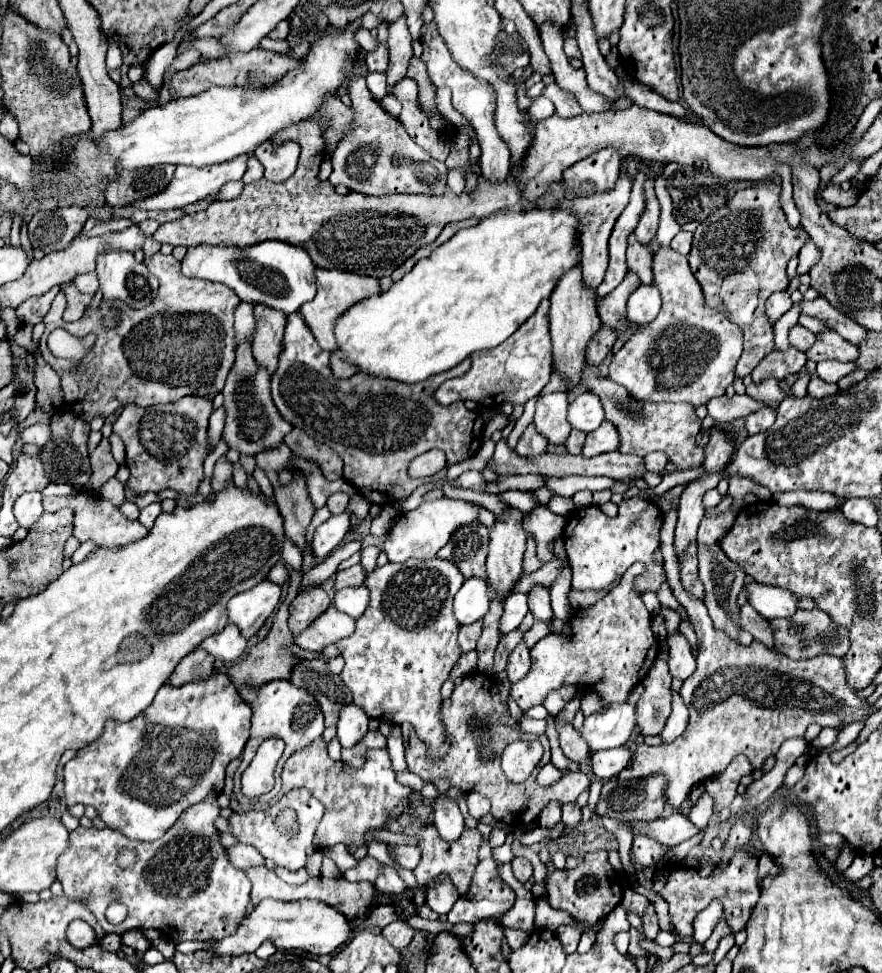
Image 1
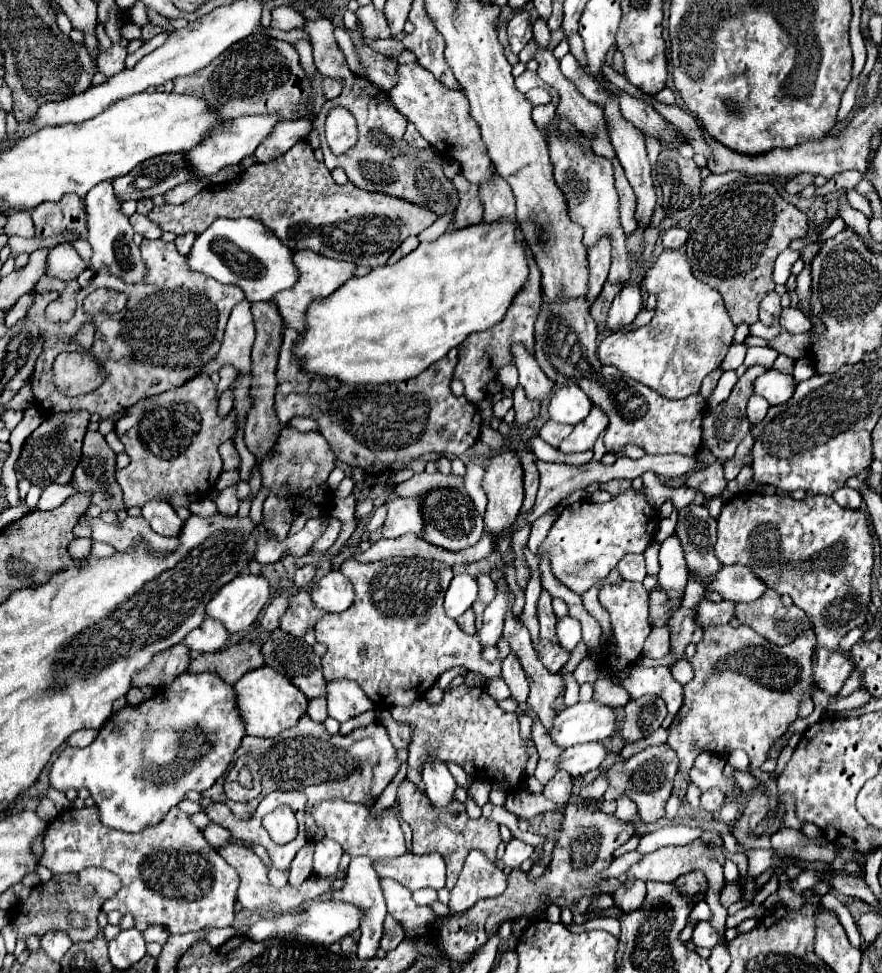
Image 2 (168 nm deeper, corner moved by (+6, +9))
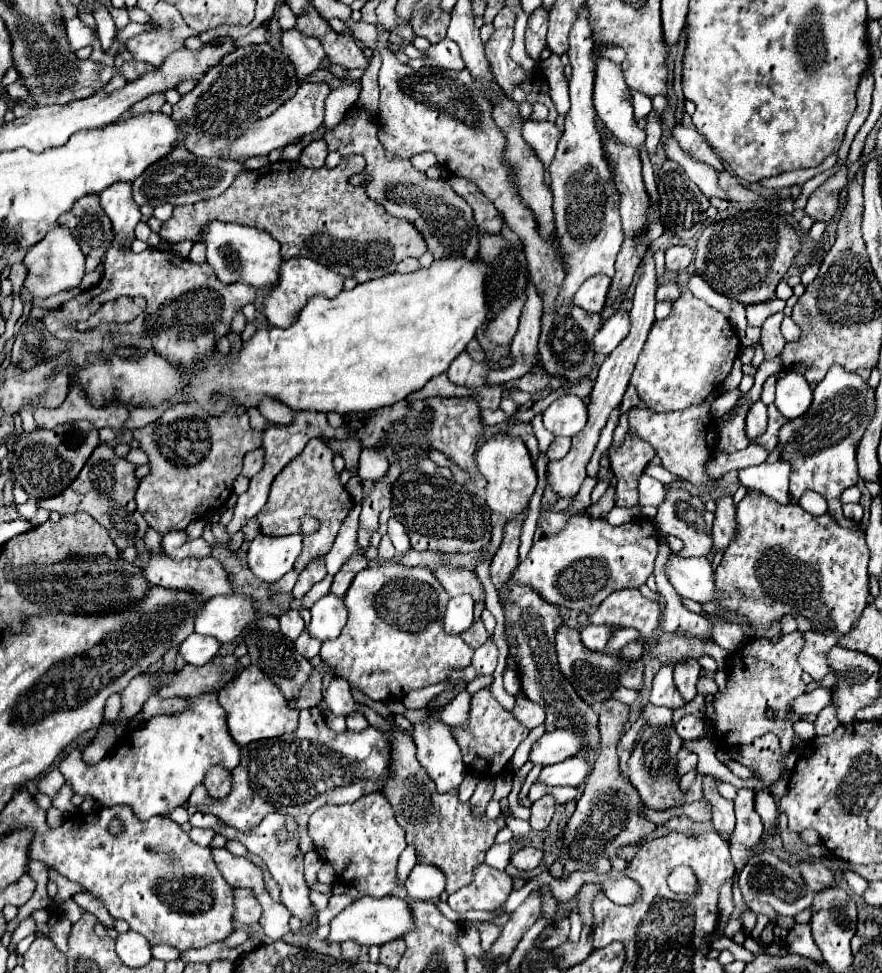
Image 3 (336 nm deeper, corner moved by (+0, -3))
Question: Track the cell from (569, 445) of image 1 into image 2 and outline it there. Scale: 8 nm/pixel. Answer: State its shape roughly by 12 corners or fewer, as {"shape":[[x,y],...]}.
{"shape":[[548,421],[540,437],[558,447],[574,427]]}

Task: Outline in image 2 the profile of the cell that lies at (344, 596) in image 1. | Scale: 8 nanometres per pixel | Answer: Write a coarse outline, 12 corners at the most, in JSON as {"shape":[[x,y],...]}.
{"shape":[[330,571],[310,589],[316,607],[340,613],[352,605],[354,587]]}

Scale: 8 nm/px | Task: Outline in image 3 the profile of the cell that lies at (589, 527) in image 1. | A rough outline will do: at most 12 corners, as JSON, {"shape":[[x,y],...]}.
{"shape":[[572,515],[512,581],[596,609],[654,571],[650,521]]}

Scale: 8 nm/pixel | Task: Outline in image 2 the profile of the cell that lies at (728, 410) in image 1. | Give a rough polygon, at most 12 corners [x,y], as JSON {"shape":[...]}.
{"shape":[[770,369],[754,393],[780,405],[794,393],[792,375]]}

